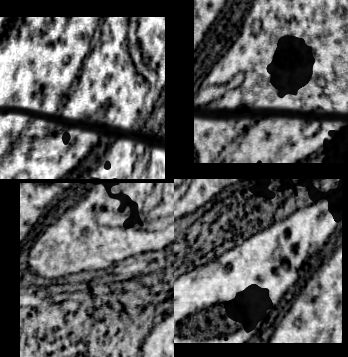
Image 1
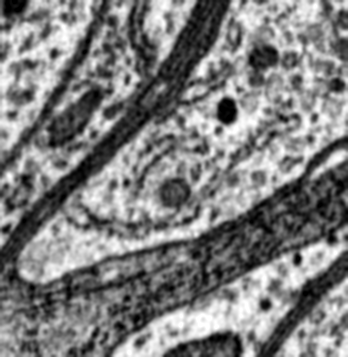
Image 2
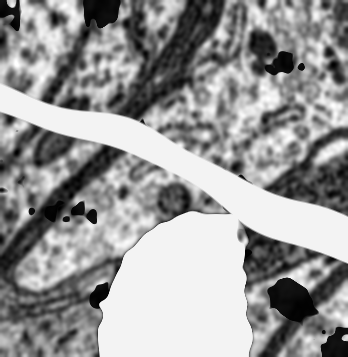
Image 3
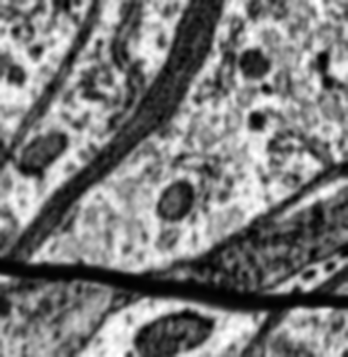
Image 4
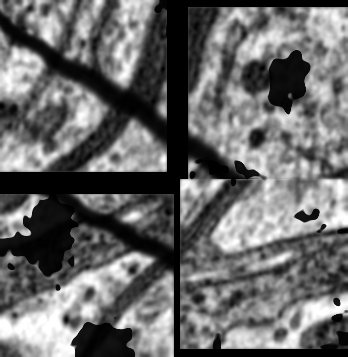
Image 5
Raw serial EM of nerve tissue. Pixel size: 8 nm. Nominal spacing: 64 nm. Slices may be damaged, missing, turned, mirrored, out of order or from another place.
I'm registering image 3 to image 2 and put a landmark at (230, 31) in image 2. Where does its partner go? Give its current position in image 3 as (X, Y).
(237, 12)

